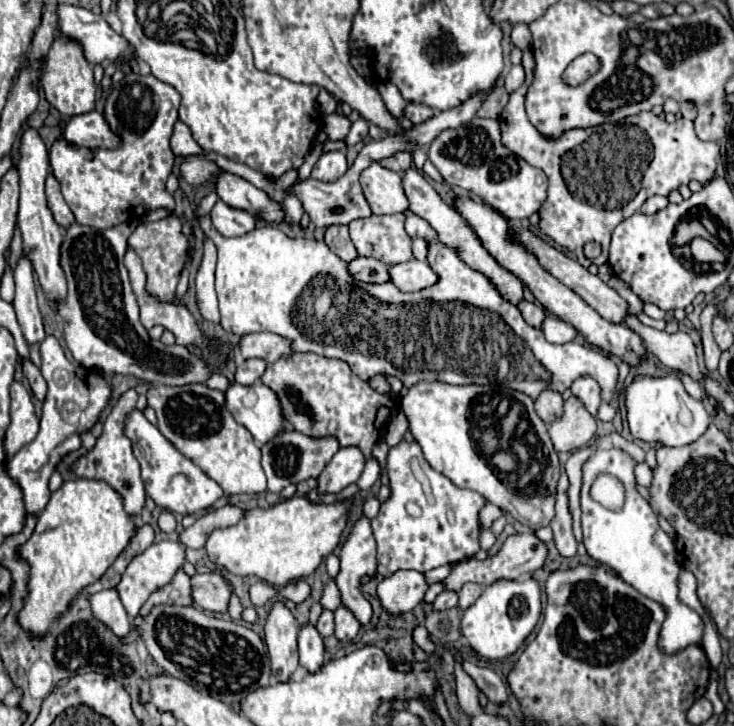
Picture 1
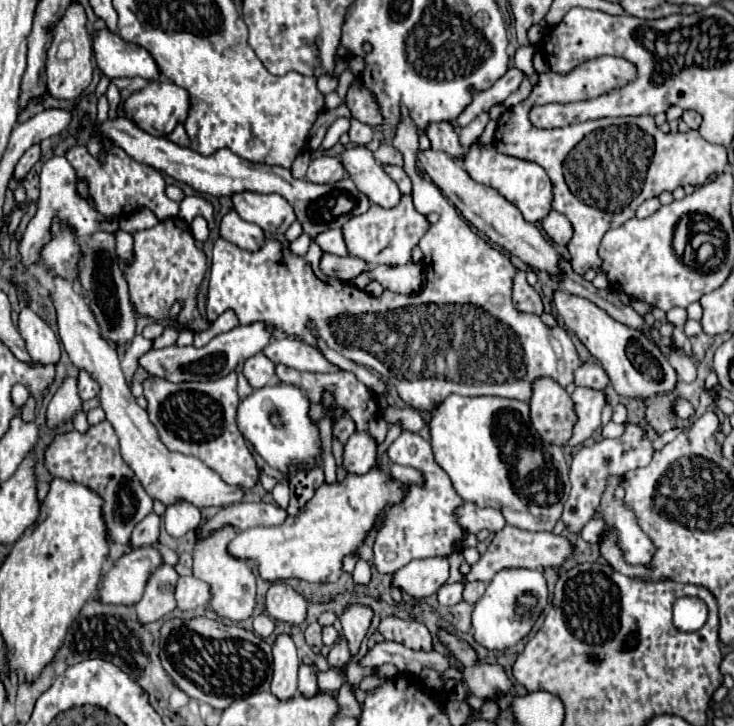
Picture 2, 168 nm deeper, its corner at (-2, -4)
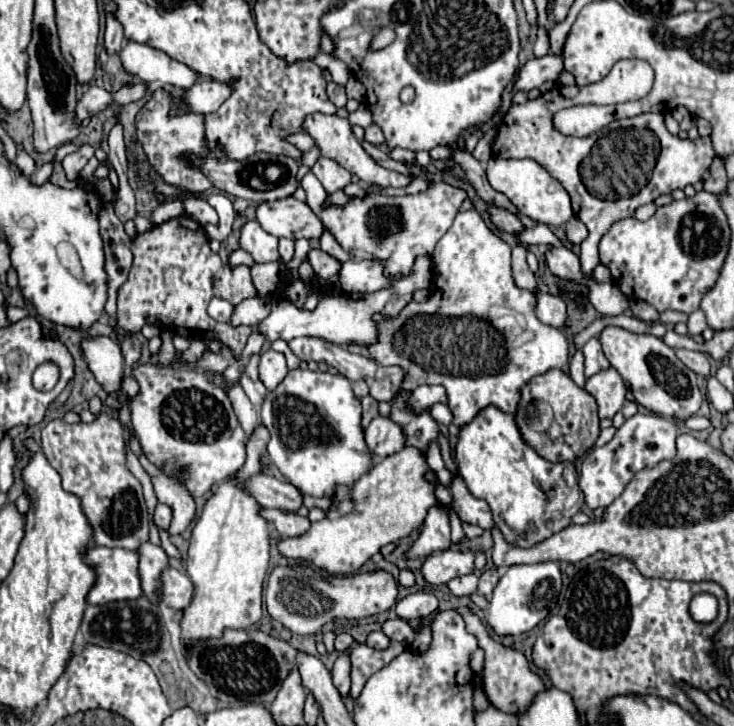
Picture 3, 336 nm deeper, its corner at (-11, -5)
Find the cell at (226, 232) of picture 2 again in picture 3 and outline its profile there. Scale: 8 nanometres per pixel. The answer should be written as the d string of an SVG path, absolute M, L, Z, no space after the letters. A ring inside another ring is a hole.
M257 220L245 222L239 234L239 248L247 250L255 262L275 262L279 260L279 252L277 252L277 244L279 238L265 232Z

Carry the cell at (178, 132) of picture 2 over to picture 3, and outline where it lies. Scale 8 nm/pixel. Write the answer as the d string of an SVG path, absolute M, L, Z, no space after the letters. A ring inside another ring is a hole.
M155 90L153 96L145 102L141 112L137 114L137 140L143 146L143 152L147 154L149 162L155 166L155 170L161 174L161 178L167 184L181 186L189 192L205 192L211 188L211 182L207 178L189 178L193 174L203 174L198 168L191 168L181 160L181 154L193 152L193 154L211 154L217 160L227 160L225 150L203 150L203 116L201 114L183 114L183 116L169 116L169 108L175 104L175 98L169 98L165 90Z

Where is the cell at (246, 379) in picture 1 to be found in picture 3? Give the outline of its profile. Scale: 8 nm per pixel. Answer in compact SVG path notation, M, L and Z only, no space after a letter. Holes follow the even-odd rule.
M267 350L261 354L261 362L259 362L259 380L265 384L267 390L275 390L281 380L287 376L287 364L285 364L285 356L275 352L275 350Z

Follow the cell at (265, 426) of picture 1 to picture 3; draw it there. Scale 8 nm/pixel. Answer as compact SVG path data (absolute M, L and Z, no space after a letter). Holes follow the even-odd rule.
M301 368L291 370L273 392L267 392L259 418L271 434L267 444L271 462L295 488L311 496L331 496L337 484L351 486L373 466L373 458L367 450L361 428L361 402L355 398L351 382L341 374L331 376L329 372L311 372Z

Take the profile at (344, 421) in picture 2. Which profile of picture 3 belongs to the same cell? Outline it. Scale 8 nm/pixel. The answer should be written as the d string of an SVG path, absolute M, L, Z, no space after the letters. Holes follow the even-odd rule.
M365 396L361 398L361 406L363 406L363 418L361 418L361 426L367 428L369 422L379 414L377 412L377 402L371 398L371 396Z

